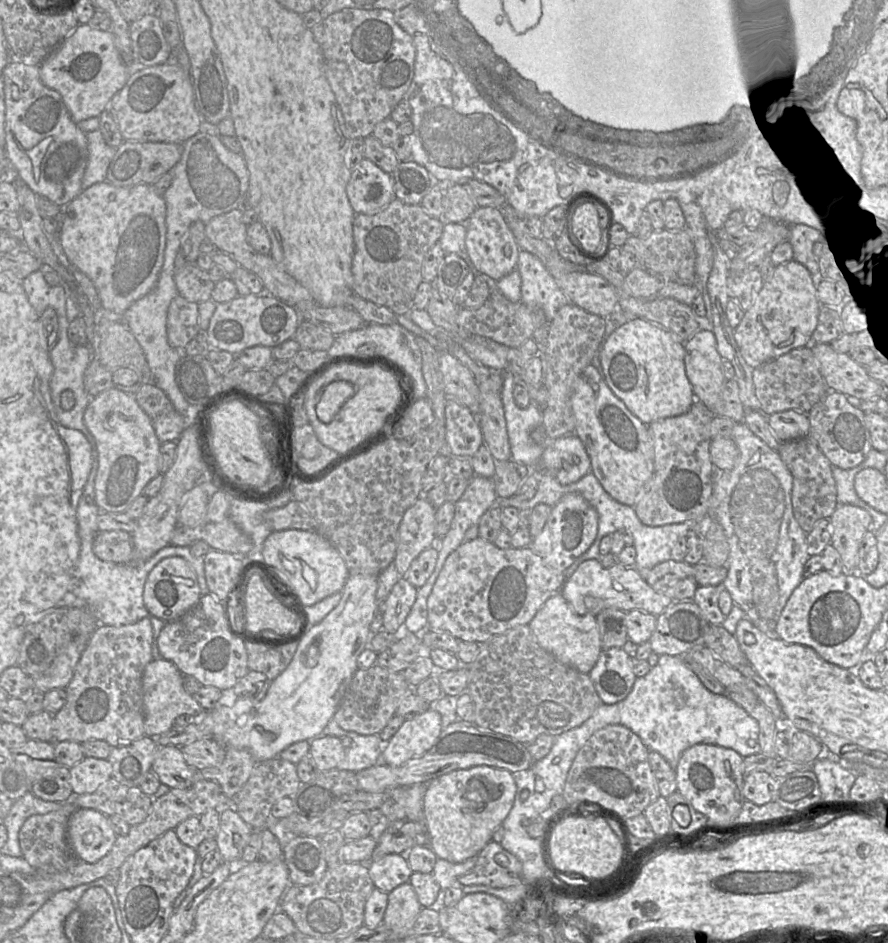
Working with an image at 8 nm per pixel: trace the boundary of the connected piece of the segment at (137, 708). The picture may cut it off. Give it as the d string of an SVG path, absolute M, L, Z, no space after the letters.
M143 618L134 624L106 626L99 624L92 633L76 665L66 689L66 702L53 715L53 742L104 740L111 747L133 742L145 735L143 673L152 657L153 628L150 619Z

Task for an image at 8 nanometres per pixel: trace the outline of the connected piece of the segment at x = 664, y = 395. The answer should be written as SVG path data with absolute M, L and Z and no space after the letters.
M630 319L601 343L599 357L610 390L646 425L684 414L696 400L685 371L684 342L654 323Z

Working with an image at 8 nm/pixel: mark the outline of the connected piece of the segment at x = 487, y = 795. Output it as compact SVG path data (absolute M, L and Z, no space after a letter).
M489 766L454 770L431 780L423 800L423 823L429 833L429 847L437 858L452 863L477 856L508 816L515 794L513 774Z

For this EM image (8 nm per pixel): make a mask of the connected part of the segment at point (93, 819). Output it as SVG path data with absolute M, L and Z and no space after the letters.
M78 808L68 821L67 844L82 862L95 863L103 858L116 838L108 817L98 810Z

